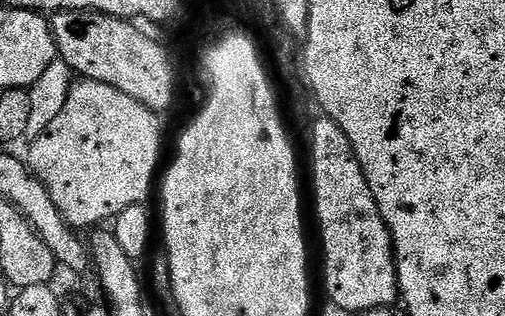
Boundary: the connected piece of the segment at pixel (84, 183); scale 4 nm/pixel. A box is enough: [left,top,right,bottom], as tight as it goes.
[28,78,162,230]

